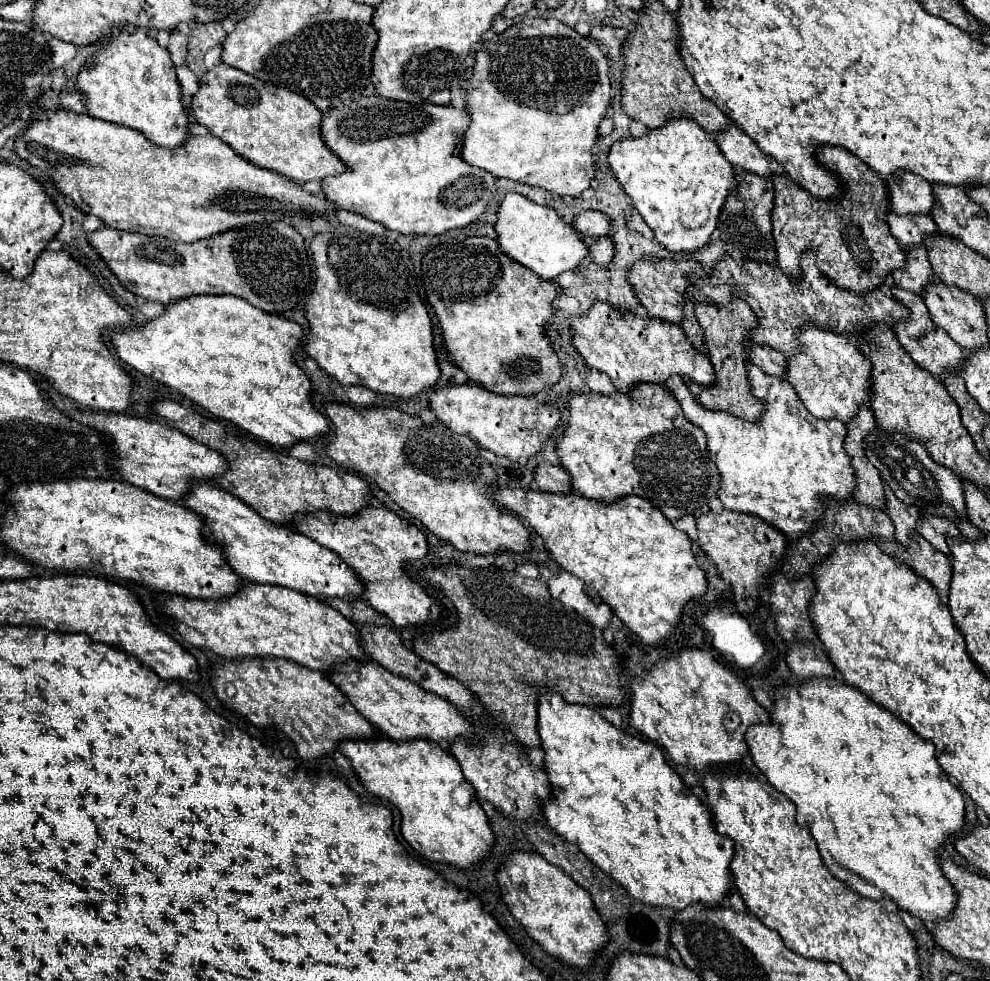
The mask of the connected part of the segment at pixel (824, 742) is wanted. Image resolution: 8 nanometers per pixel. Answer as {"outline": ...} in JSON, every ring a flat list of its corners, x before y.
{"outline":[[813,679,807,683,799,683,799,685,789,687,789,693,787,693,787,689,779,689,775,695,775,709,769,715,771,715,771,725,751,725,745,733,745,741,749,745,751,759,761,769,761,773,769,779,769,783,775,785,789,801,795,803,797,823,811,829,811,833,817,841,819,853,821,853,827,869,831,871,831,875,837,877,839,881,843,881,849,889,853,889,861,897,891,899,899,909,915,915,921,921,937,923,937,921,951,919,953,911,957,907,957,893,955,893,955,887,947,881,947,877,939,865,939,851,943,849,943,843,947,841,949,835,959,833,965,827,965,801,963,801,963,793,955,785,949,783,945,771,939,767,939,763,935,759,935,745,929,743,929,739,923,739,917,733,913,733,913,729,909,725,905,725,897,715,893,715,885,707,873,703,867,695,863,695,855,687,851,687,843,681,835,681,835,679]]}

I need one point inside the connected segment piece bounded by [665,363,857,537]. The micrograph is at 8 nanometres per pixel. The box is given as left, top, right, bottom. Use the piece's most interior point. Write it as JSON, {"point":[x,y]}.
{"point":[778,469]}

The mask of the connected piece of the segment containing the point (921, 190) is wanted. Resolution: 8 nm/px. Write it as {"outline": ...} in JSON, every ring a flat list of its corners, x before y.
{"outline":[[901,173,897,177,885,179,889,187,889,199,891,207,897,215,931,215,931,209,935,205,935,195,931,183,925,179,913,175,913,173]]}

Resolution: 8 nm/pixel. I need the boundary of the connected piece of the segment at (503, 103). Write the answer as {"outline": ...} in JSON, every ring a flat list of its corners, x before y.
{"outline":[[523,19,521,23,511,25,505,33,501,35,491,35,477,47,477,57,475,57,475,67,471,81,467,83,467,111,471,113,471,125,465,131,465,143,463,143,463,153,461,157,473,165,481,167,497,177,507,177,519,183,527,183,533,187,541,187,553,195,571,195,571,197,581,197,583,191,591,187,591,181,595,179,597,167,593,165,593,147,599,139,599,123,605,119,609,105,611,105,611,75,609,75,609,59,603,53,601,45,597,41,591,41,577,33,573,27,563,25,557,19]]}

